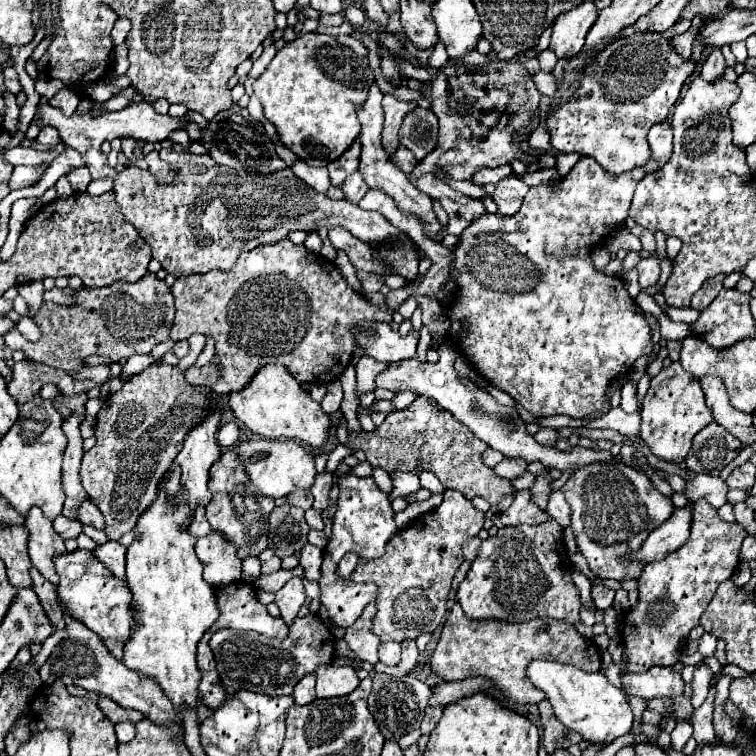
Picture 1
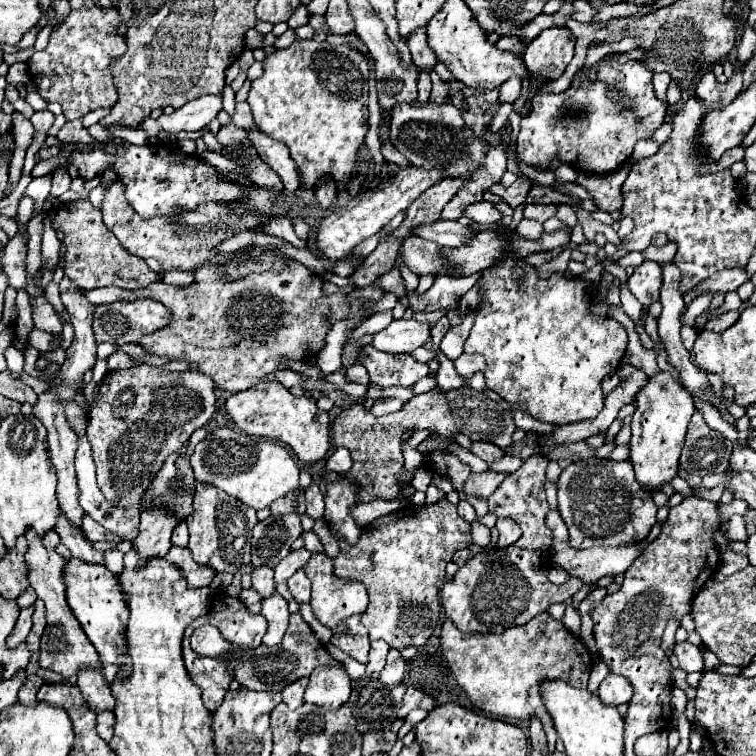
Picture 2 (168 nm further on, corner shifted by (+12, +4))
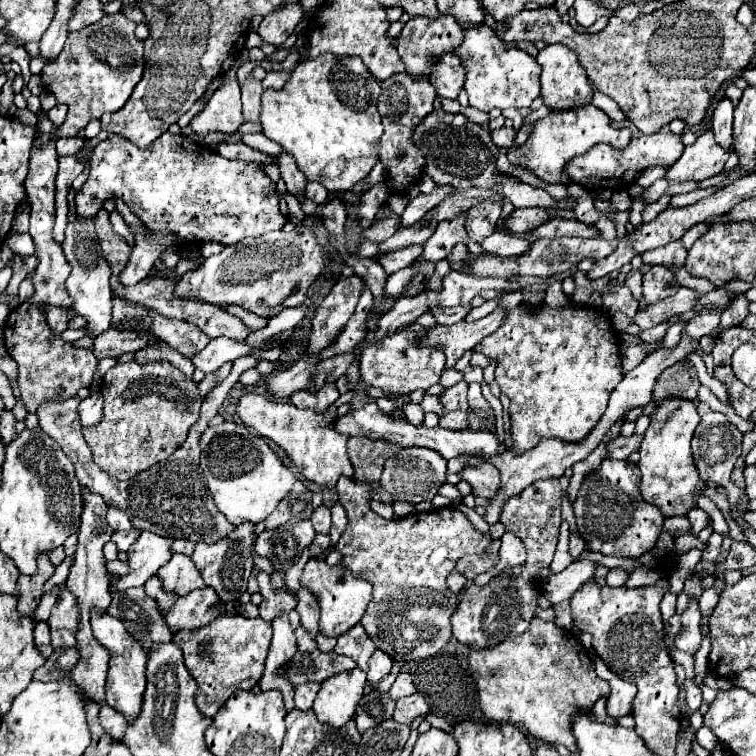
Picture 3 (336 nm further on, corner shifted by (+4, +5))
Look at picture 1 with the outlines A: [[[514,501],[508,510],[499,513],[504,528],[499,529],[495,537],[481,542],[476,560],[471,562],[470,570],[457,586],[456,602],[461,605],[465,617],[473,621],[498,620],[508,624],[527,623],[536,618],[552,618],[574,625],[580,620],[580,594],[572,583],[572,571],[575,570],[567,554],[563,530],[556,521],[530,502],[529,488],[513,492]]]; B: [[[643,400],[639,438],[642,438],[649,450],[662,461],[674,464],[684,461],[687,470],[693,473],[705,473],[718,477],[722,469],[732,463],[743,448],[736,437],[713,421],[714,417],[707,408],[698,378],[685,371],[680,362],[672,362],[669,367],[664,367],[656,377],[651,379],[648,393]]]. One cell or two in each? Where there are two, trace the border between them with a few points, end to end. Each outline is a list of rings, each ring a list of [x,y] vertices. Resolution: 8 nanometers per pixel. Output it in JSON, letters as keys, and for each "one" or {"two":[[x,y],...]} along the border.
{"A":{"two":[[551,520],[546,520],[536,525],[517,524],[514,527],[504,528]]},"B":{"two":[[712,419],[693,437],[691,447],[684,461]]}}

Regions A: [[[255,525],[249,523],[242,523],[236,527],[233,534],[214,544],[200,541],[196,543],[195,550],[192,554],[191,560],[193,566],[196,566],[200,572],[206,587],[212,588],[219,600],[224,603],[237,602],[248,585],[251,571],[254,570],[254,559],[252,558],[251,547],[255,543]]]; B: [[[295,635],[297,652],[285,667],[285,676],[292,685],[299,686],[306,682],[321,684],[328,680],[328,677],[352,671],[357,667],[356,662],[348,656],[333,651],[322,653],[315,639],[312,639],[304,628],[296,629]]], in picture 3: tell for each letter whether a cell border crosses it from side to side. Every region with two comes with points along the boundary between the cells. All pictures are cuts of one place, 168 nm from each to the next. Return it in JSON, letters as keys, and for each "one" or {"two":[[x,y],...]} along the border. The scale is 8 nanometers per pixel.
{"A":"one","B":"one"}

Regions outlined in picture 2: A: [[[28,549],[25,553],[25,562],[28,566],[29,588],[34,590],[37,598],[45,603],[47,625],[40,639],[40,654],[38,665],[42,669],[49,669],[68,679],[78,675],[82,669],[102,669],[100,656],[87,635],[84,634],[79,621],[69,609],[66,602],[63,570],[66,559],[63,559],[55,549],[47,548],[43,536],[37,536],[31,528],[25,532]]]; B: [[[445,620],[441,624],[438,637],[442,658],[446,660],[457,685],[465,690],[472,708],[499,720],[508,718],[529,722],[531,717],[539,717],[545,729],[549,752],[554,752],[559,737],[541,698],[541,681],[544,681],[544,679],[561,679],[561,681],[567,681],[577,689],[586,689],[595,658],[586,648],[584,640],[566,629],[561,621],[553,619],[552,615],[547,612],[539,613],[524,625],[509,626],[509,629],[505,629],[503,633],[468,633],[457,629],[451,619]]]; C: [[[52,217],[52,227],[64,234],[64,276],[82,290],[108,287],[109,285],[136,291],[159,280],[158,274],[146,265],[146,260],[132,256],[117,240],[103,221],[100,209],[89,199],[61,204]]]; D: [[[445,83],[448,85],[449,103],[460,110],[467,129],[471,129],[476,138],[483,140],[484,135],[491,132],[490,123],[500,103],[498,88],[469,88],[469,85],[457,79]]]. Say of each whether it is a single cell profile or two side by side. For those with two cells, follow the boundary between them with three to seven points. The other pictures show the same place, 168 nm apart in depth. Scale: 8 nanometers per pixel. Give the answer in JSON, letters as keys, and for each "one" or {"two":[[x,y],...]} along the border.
{"A":"one","B":"one","C":"one","D":"one"}

